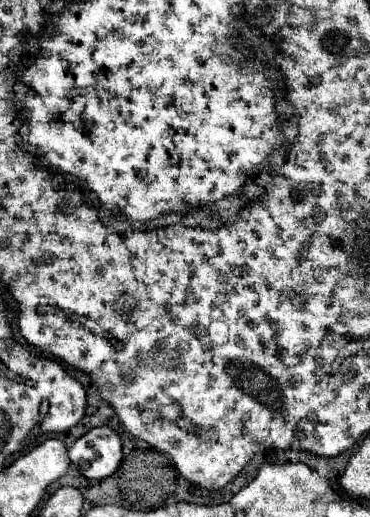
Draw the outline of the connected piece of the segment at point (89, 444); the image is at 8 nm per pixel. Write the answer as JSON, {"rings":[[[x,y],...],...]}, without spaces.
{"rings":[[[98,426],[80,436],[68,450],[70,462],[90,480],[102,480],[116,472],[122,460],[122,440],[108,428]]]}

